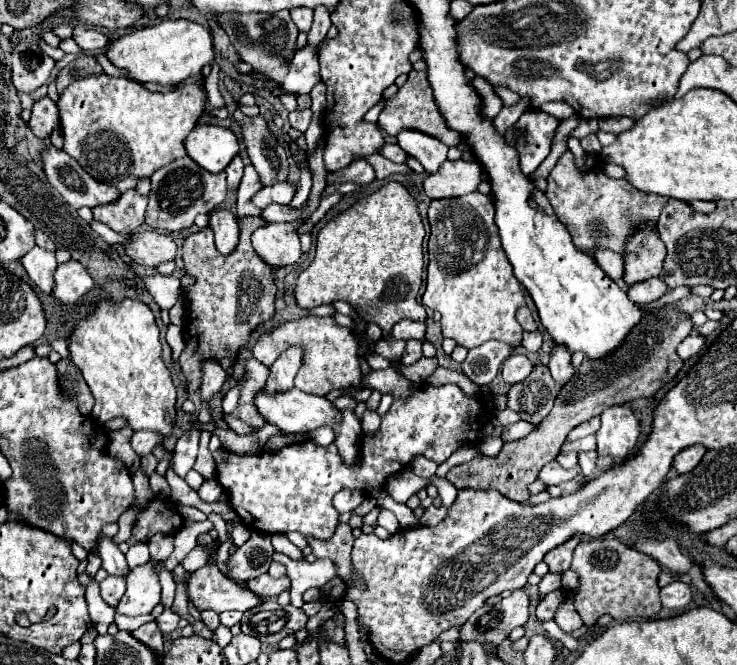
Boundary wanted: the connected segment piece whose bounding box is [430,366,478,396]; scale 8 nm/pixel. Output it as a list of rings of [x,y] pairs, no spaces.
[[[438,366],[438,368],[434,370],[434,374],[430,376],[430,384],[436,384],[436,386],[456,384],[456,386],[460,386],[468,396],[476,396],[476,394],[478,394],[478,386],[472,384],[462,372],[454,372],[454,370],[444,368],[444,366]]]

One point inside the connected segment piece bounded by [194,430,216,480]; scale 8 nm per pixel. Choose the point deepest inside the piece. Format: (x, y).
(204, 465)

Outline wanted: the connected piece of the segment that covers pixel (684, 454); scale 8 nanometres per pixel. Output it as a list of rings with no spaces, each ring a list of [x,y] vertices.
[[[692,446],[692,448],[686,448],[682,450],[676,458],[674,458],[674,464],[672,468],[676,470],[676,474],[686,474],[690,470],[694,470],[698,466],[698,462],[702,460],[702,456],[706,454],[706,448],[704,446]]]

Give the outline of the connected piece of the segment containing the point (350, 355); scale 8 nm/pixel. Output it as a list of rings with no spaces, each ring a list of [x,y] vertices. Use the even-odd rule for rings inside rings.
[[[306,316],[292,322],[280,322],[270,330],[264,330],[254,346],[252,354],[258,362],[270,366],[280,352],[288,346],[300,344],[304,348],[304,364],[294,380],[294,386],[308,394],[326,396],[330,390],[340,390],[348,386],[356,386],[360,382],[360,356],[358,356],[358,342],[348,328],[336,324],[334,318],[320,318],[320,316]]]

